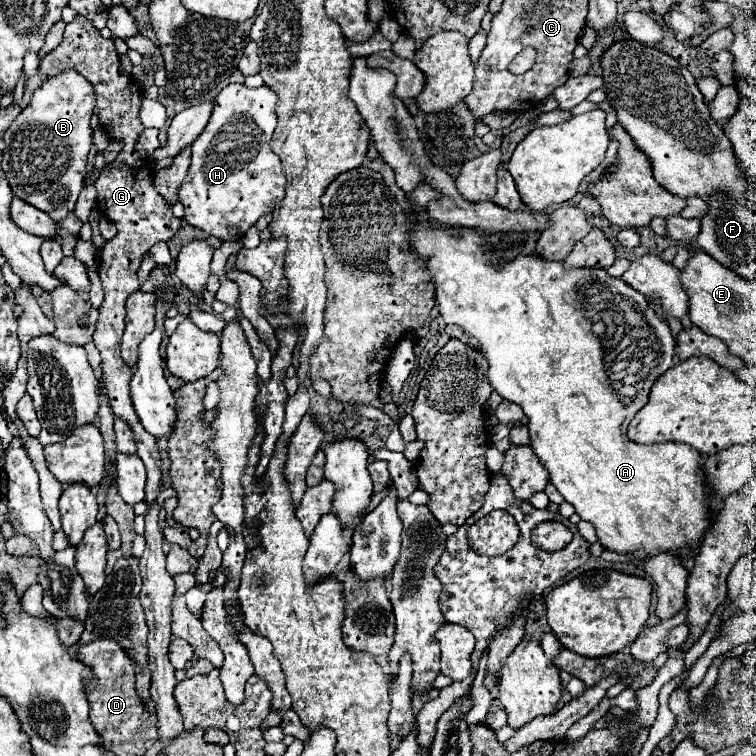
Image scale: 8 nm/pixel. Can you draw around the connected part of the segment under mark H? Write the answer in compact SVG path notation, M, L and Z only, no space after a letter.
M230 84L216 96L210 122L192 144L192 164L178 192L188 224L220 240L240 240L260 216L272 212L284 198L286 176L282 172L280 158L270 150L270 138L276 128L276 102L278 98L268 86L248 88L244 84Z

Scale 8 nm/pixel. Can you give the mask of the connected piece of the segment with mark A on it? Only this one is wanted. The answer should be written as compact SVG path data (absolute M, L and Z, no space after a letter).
M428 184L418 186L412 192L410 204L416 214L414 230L412 230L412 248L420 252L420 256L428 256L428 272L432 274L434 286L436 286L436 300L440 308L440 316L444 318L446 324L456 324L464 328L472 338L476 338L482 346L482 354L490 362L488 368L488 382L492 388L506 400L516 402L522 406L524 414L528 416L528 432L532 438L532 450L540 458L540 462L546 466L550 472L550 482L556 486L556 490L564 496L566 502L570 502L576 512L580 514L582 520L590 522L596 528L598 542L602 548L618 552L618 554L630 554L634 556L634 562L644 564L650 556L656 556L660 552L668 552L672 556L680 556L682 548L696 548L702 544L706 532L712 526L712 514L708 512L708 488L704 488L704 470L700 468L700 458L702 454L696 452L696 448L676 444L676 442L666 442L666 444L636 444L630 442L626 436L628 424L635 414L648 402L648 394L652 384L660 374L664 374L672 364L674 364L674 338L670 334L670 328L664 320L660 320L648 306L646 296L636 292L632 286L624 284L620 278L612 278L606 274L602 268L580 268L580 270L566 270L562 262L550 262L540 256L520 256L514 262L504 262L504 260L490 260L490 248L484 238L484 234L476 230L462 228L462 236L456 238L448 232L442 232L442 224L428 220L428 214L424 212L424 206L436 198L436 190L430 188Z

